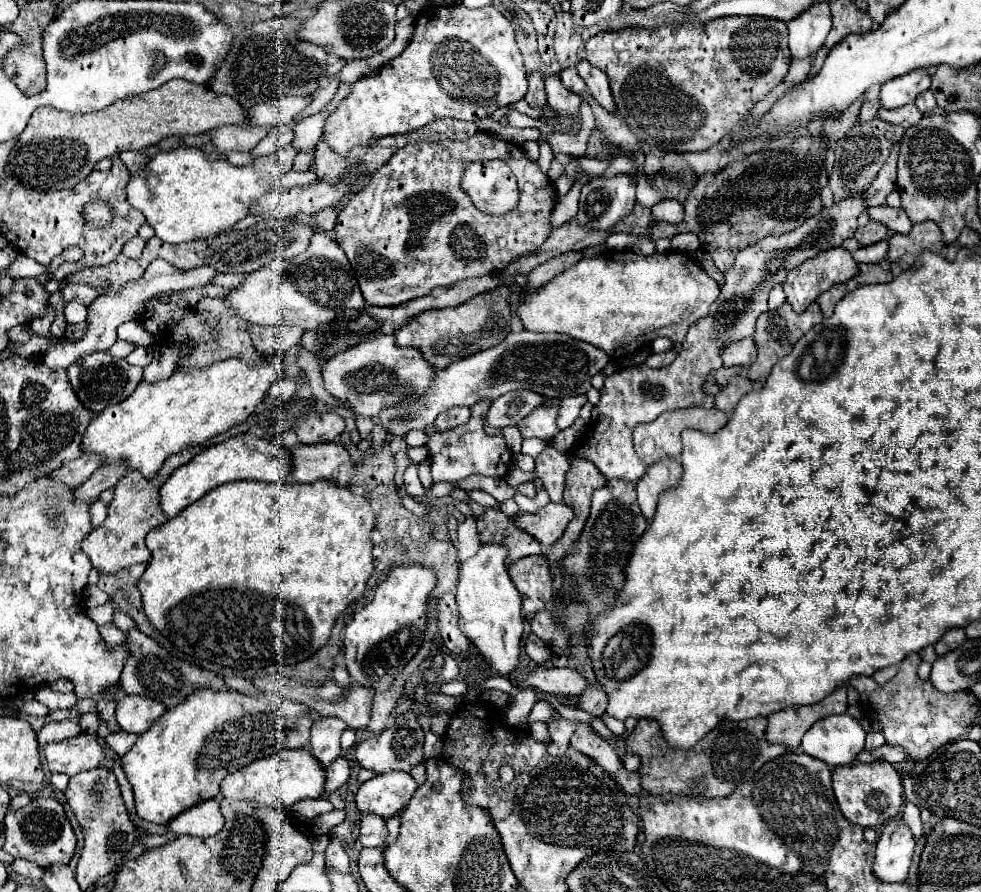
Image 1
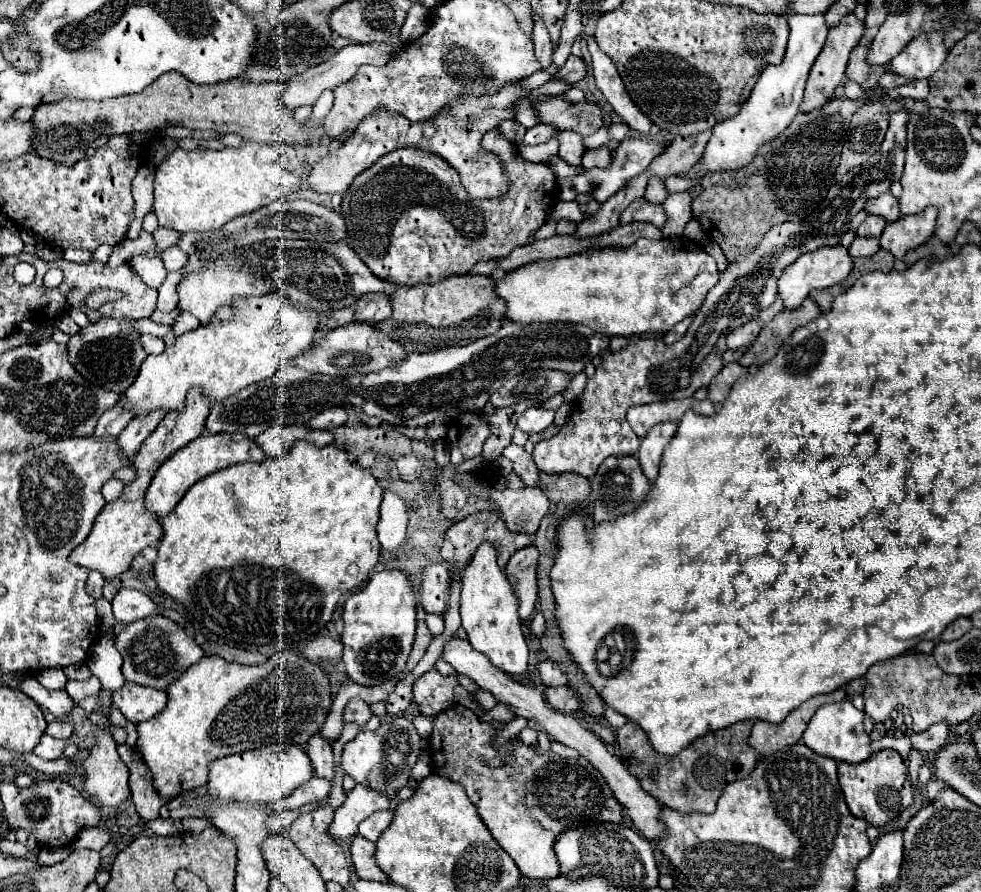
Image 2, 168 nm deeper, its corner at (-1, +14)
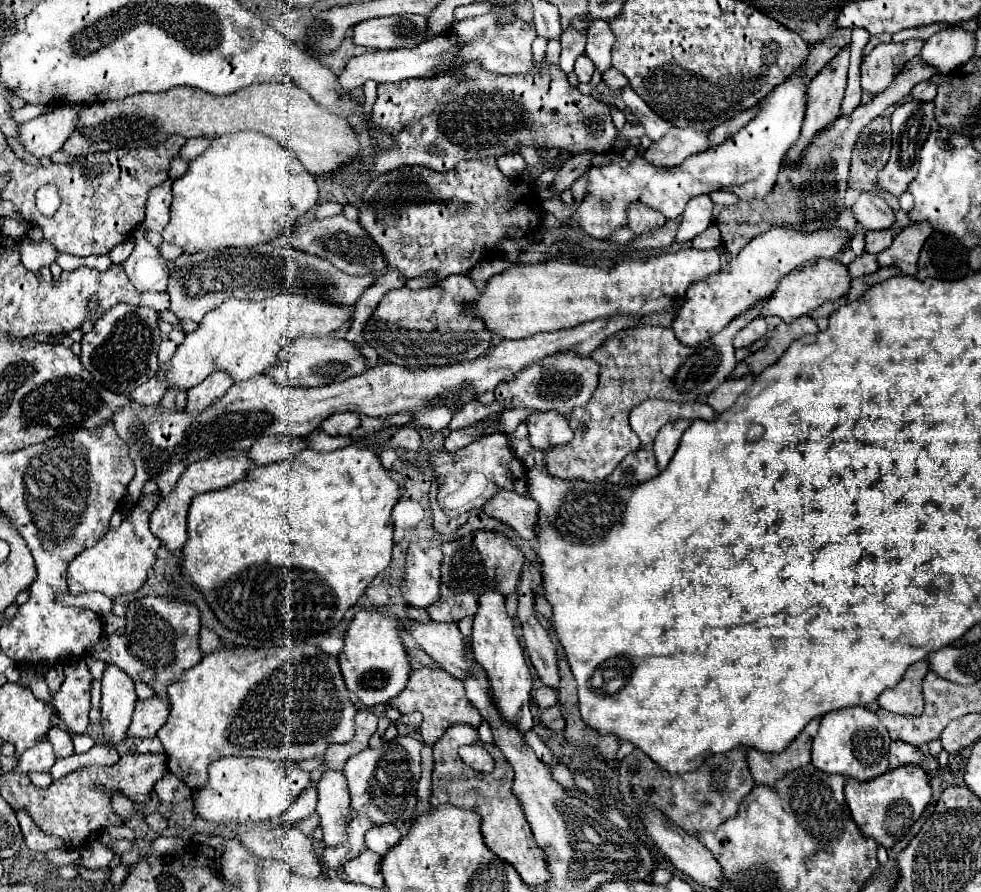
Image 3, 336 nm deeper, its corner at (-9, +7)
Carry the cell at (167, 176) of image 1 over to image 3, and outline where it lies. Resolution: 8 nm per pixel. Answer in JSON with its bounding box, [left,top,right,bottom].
[162,132,318,252]

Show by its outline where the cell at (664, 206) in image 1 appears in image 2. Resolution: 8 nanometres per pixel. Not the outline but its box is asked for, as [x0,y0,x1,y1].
[662,193,692,238]

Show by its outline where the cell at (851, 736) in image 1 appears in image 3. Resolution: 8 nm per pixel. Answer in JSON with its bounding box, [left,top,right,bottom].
[812,706,888,780]

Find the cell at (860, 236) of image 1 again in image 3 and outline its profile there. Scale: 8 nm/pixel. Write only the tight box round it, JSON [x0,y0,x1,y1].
[866,230,894,254]

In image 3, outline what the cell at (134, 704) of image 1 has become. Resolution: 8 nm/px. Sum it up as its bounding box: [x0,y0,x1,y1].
[128,696,170,736]

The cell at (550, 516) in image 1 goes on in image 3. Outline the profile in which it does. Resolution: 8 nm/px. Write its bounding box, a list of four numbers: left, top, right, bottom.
[484,490,538,542]

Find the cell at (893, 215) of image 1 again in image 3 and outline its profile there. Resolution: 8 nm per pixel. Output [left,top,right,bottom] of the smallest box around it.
[852,194,894,230]

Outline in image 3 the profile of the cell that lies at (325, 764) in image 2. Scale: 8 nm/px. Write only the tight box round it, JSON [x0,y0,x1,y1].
[316,770,350,844]

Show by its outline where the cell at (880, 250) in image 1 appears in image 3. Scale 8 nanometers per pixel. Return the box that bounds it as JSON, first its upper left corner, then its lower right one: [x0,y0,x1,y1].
[848,252,878,278]

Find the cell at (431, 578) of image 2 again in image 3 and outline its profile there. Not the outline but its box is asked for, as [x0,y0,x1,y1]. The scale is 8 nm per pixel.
[402,546,442,610]

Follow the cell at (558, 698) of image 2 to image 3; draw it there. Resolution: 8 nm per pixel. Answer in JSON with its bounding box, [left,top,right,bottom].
[540,704,566,730]

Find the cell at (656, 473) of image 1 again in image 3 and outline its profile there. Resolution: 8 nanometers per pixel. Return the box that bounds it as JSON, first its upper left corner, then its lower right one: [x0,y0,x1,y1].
[654,420,690,470]

